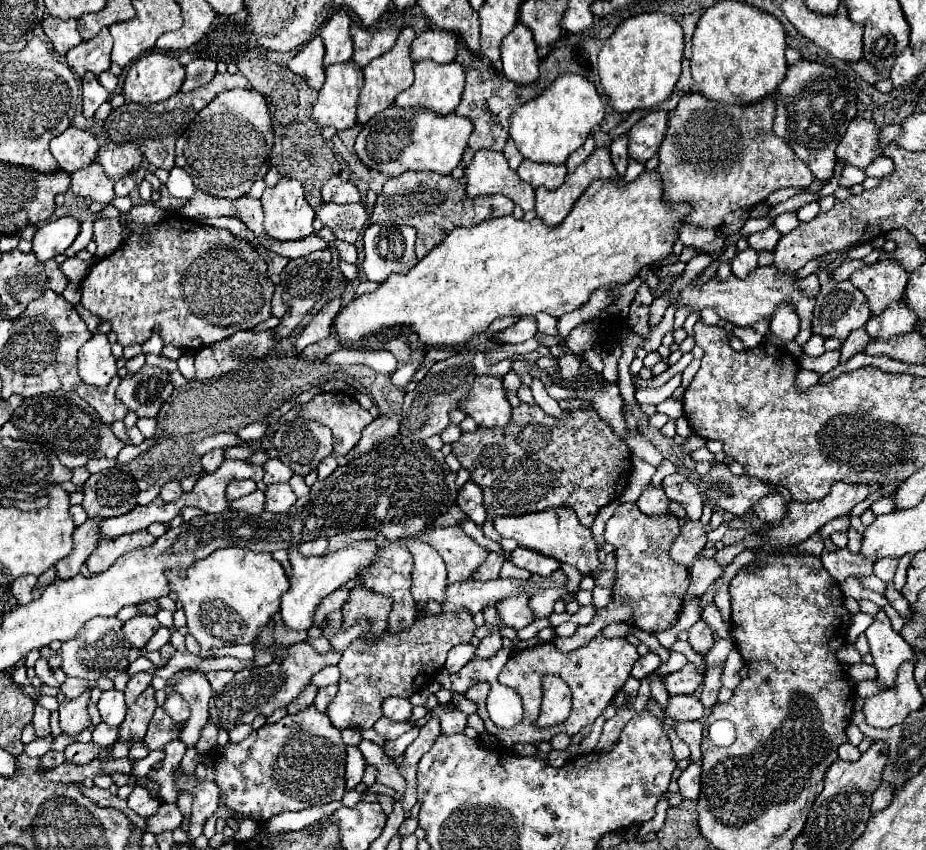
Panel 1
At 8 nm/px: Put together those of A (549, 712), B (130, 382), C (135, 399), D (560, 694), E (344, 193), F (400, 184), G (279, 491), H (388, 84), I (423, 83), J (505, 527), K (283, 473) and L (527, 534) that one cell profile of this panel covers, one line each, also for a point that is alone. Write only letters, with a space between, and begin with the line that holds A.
A D
B C
E
F
G
H
I
J L
K

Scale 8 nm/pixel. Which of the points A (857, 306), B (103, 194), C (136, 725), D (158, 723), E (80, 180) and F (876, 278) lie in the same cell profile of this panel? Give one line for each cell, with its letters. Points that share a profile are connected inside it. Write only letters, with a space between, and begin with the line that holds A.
A
B E
C
D
F

